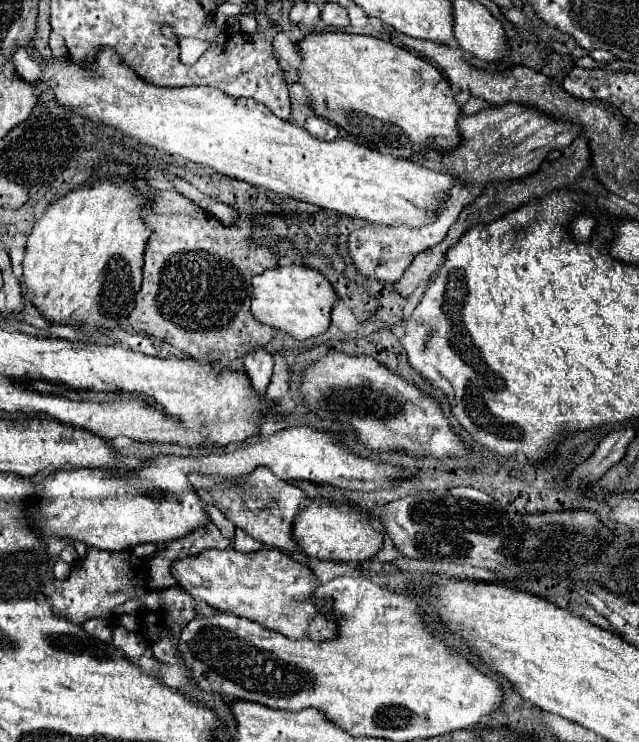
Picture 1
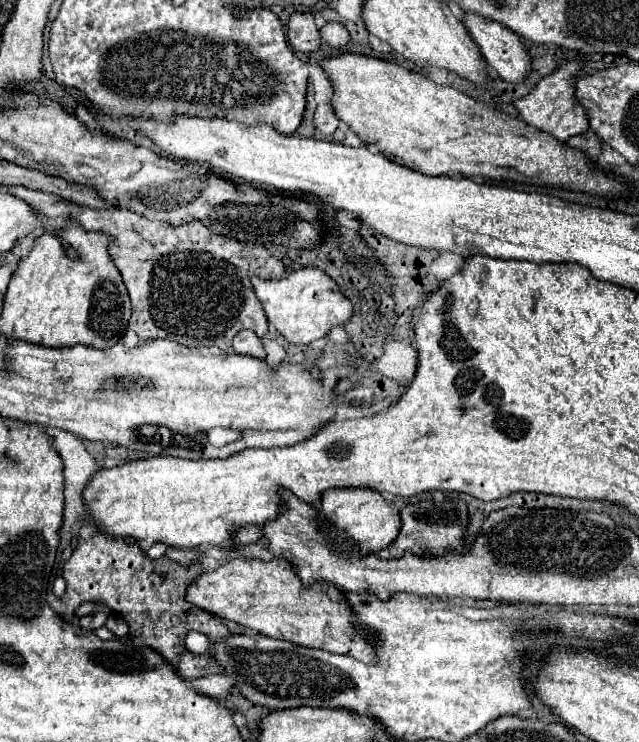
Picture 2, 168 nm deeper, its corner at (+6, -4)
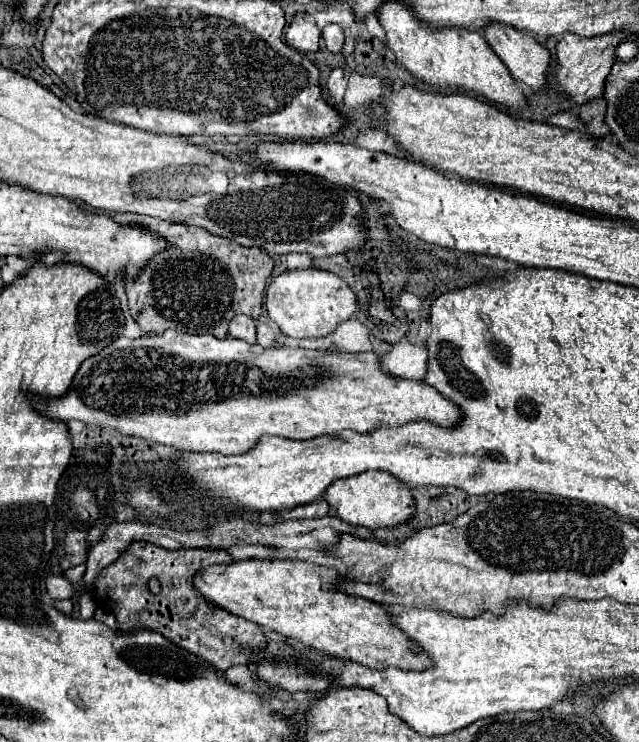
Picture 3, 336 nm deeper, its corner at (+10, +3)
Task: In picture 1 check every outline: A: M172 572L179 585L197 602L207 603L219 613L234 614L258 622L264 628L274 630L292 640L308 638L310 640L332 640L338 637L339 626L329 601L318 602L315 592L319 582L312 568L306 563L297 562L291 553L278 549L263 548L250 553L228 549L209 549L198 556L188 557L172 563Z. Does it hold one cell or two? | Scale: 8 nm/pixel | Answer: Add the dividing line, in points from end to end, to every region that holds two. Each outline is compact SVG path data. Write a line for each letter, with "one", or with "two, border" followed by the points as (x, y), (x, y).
A: one

